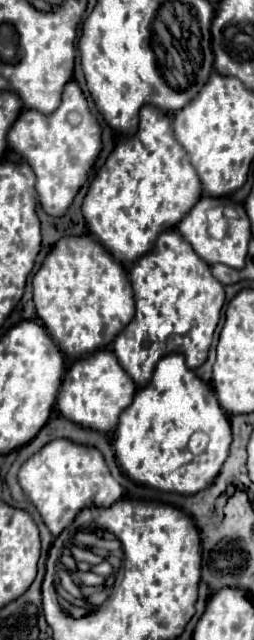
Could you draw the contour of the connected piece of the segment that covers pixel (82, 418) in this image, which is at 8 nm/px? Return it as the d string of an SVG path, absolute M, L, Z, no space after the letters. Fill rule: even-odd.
M101 349L87 355L85 359L77 359L69 367L69 371L63 377L61 391L57 395L57 409L65 419L79 423L81 427L91 427L101 433L111 433L117 427L117 419L121 411L133 401L135 391L137 385L117 363L113 351Z

